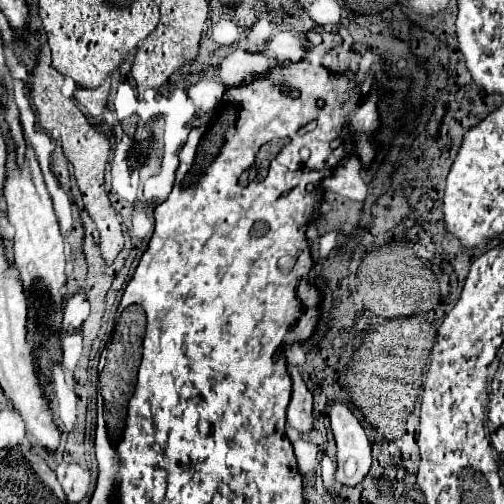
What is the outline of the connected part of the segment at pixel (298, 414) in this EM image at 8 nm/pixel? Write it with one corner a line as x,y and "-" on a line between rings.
289,368
291,380
293,380
293,394
291,394
291,402
287,408
287,422
299,432
299,434
307,434
313,430
313,396
307,390
301,374
297,368

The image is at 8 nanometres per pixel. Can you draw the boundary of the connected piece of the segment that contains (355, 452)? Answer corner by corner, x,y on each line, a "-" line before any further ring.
333,404
329,412
337,444
337,482
357,486
371,468
371,444
353,412
345,404

